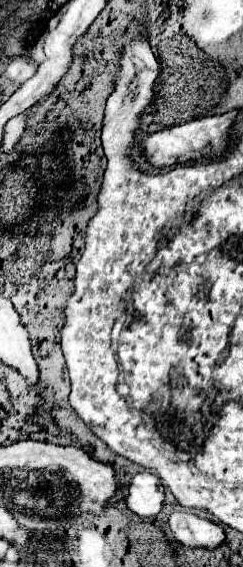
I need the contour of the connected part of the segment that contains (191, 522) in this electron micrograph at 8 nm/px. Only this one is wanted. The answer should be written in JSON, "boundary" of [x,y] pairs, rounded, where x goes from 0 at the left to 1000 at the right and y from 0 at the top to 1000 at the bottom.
{"boundary":[[[716,903],[700,907],[700,935],[716,938],[724,952],[757,963],[848,963],[889,966],[922,956],[922,935],[905,924],[872,921],[864,914],[815,910],[798,903]]]}

